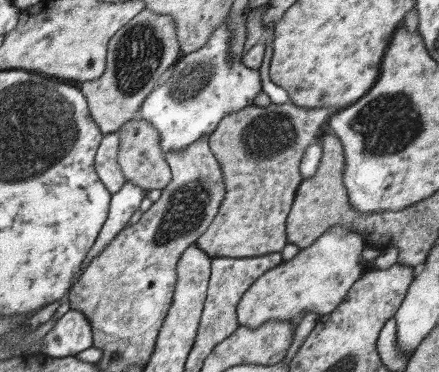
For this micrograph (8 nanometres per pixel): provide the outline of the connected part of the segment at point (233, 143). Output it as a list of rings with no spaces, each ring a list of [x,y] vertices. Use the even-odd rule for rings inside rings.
[[[271,102],[268,107],[252,104],[238,113],[229,114],[221,121],[217,130],[208,138],[208,142],[211,152],[220,162],[226,184],[226,196],[216,218],[210,223],[210,228],[207,228],[196,242],[201,250],[210,255],[210,258],[233,259],[282,253],[289,244],[286,220],[294,204],[297,188],[304,180],[300,169],[302,156],[312,144],[319,142],[333,113],[333,108],[304,109],[292,102],[284,104]]]

